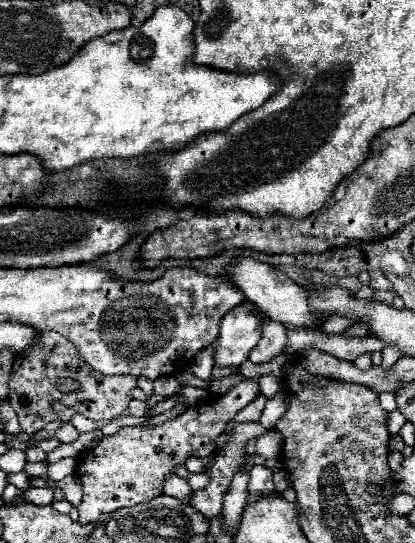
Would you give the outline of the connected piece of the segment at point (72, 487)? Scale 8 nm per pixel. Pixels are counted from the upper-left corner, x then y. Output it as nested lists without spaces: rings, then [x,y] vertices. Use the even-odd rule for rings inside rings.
[[[67,476],[64,480],[60,482],[54,482],[52,480],[47,481],[47,487],[60,488],[66,496],[66,500],[69,501],[74,507],[78,507],[81,503],[83,490],[81,483],[74,476]]]

